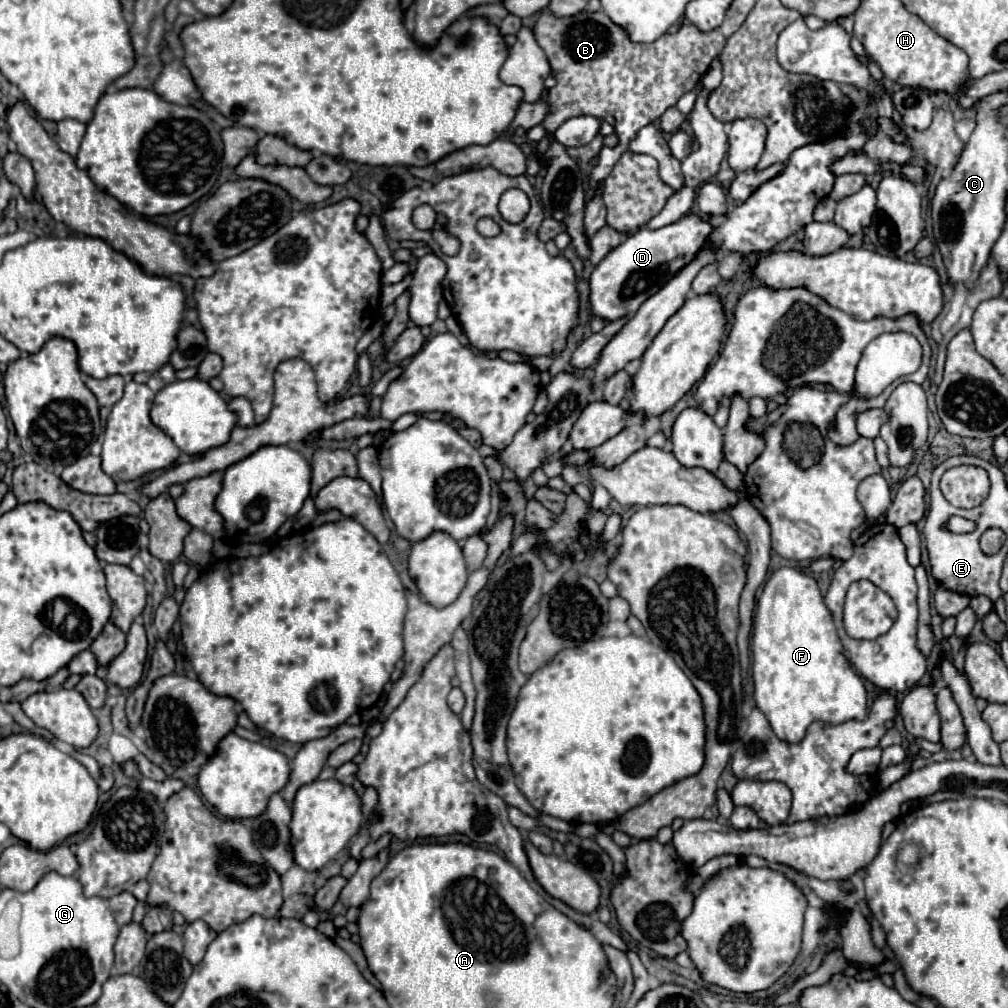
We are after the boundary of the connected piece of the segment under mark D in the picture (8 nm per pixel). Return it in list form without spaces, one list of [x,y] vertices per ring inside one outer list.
[[[686,214],[678,222],[658,230],[640,228],[630,234],[594,268],[590,276],[590,308],[594,316],[608,322],[632,316],[652,294],[662,288],[662,284],[686,268],[686,264],[690,264],[700,250],[710,248],[712,232],[714,226],[706,218],[700,214]]]

